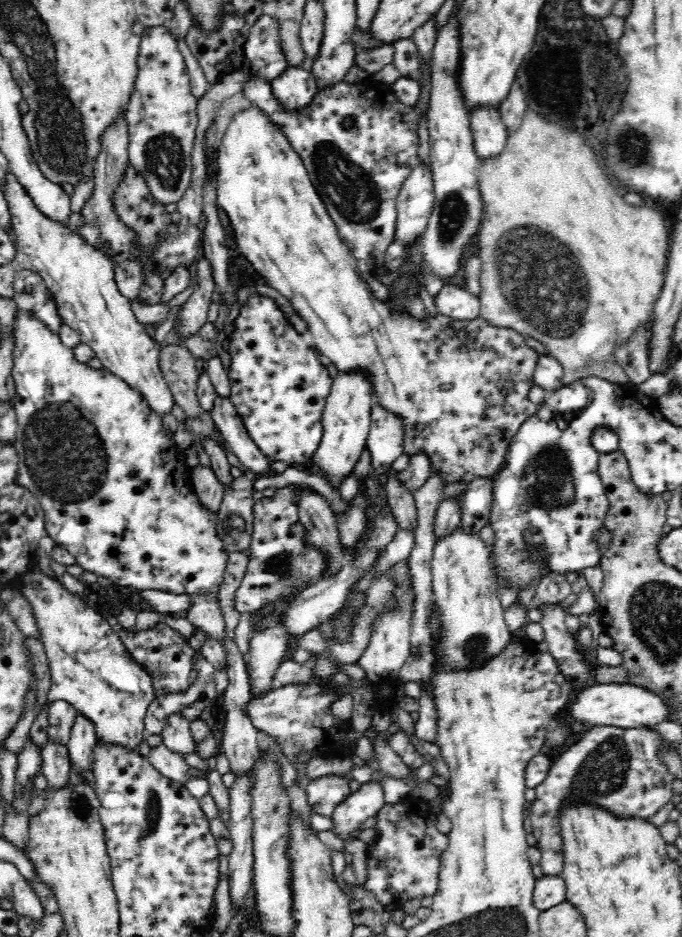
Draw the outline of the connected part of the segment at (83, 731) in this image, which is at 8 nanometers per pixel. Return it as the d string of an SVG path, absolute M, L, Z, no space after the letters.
M78 714L67 742L71 765L76 768L78 777L91 772L92 747L98 740L96 725L86 715Z

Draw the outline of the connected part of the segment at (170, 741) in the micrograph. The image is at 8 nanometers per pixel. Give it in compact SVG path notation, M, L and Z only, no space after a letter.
M180 713L171 715L161 732L163 744L182 756L190 755L196 744L190 724Z

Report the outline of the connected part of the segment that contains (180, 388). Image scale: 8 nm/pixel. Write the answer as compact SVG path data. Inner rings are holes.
M173 343L164 346L159 355L159 365L172 398L189 418L197 417L203 411L197 397L199 362L186 347Z

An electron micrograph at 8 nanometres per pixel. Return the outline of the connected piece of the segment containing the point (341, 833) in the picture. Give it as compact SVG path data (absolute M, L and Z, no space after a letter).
M370 780L350 793L350 796L332 812L332 831L340 840L356 838L362 822L374 817L385 805L383 787L379 781Z

